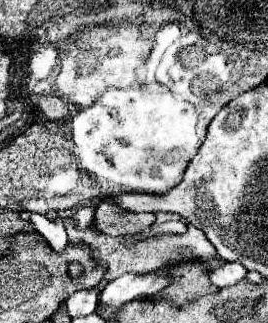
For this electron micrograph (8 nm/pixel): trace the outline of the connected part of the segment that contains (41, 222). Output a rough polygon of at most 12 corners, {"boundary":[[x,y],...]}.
{"boundary":[[32,213],[34,228],[48,240],[54,250],[64,250],[64,222],[46,214]]}

